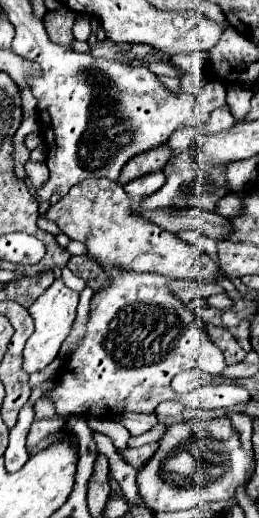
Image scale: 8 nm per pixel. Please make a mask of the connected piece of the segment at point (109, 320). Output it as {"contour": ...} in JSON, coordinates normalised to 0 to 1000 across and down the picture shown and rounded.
{"contour":[[[394,514],[425,548],[347,575],[332,645],[293,676],[232,707],[224,734],[170,764],[208,780],[224,803],[456,803],[486,795],[587,799],[633,772],[680,772],[656,737],[680,722],[772,710],[857,722],[873,695],[718,583],[672,575],[656,537],[633,529],[533,529]]]}

